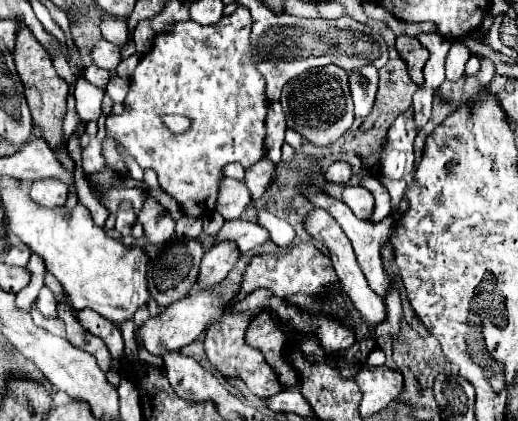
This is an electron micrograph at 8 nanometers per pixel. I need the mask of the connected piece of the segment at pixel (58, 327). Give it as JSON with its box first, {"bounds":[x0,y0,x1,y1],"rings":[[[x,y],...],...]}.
{"bounds":[30,308,66,336],"rings":[[[32,308],[30,314],[32,314],[36,326],[42,326],[42,328],[58,336],[66,336],[66,326],[61,318],[42,318],[42,314],[38,310],[34,310],[34,308]]]}

